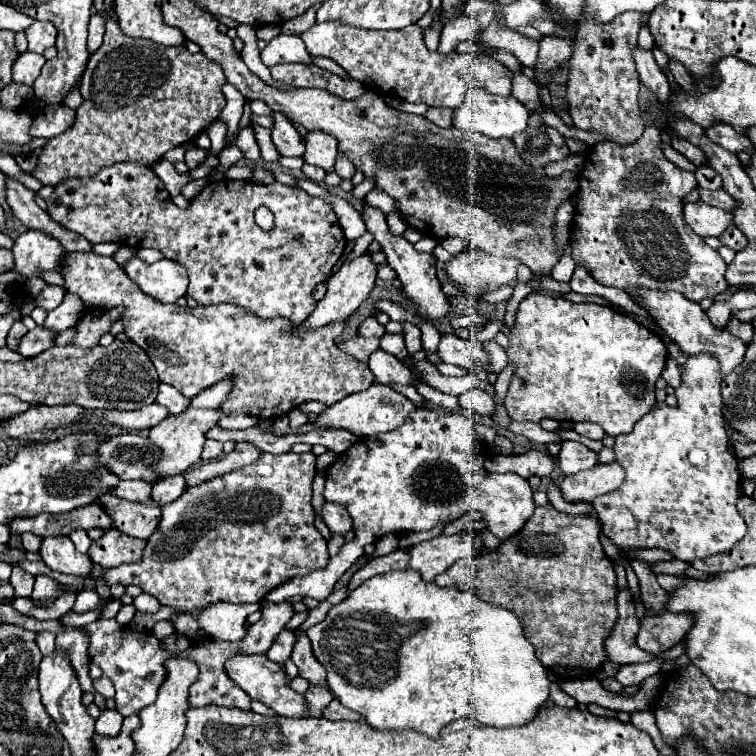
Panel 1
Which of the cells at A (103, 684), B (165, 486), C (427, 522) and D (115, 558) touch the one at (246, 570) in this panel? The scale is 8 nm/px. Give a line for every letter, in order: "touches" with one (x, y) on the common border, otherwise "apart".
A: apart
B: touches (175, 499)
C: touches (297, 576)
D: touches (131, 561)

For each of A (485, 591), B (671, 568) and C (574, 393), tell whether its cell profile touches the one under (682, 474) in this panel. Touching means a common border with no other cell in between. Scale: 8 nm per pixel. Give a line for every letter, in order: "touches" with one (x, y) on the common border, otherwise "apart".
A: touches (598, 520)
B: touches (681, 560)
C: touches (636, 422)

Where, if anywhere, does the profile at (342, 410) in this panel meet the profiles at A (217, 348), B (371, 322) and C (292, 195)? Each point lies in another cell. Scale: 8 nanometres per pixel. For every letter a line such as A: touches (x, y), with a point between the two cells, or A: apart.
A: touches (352, 393)
B: apart
C: apart

